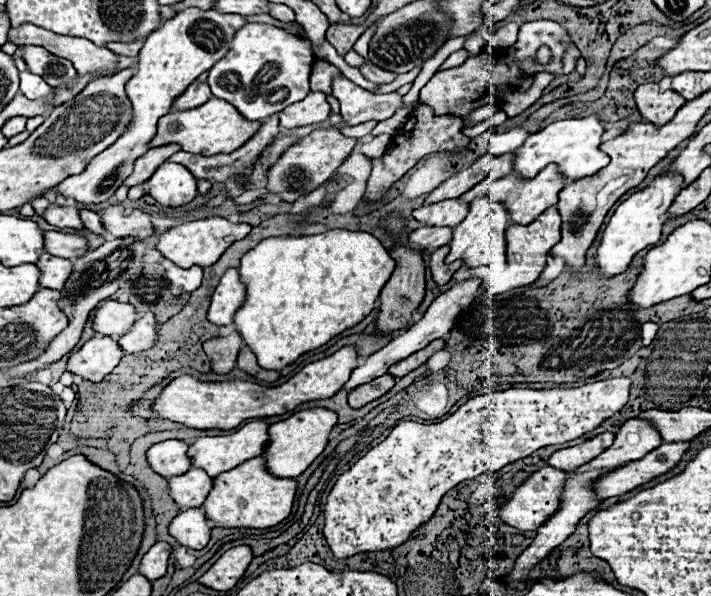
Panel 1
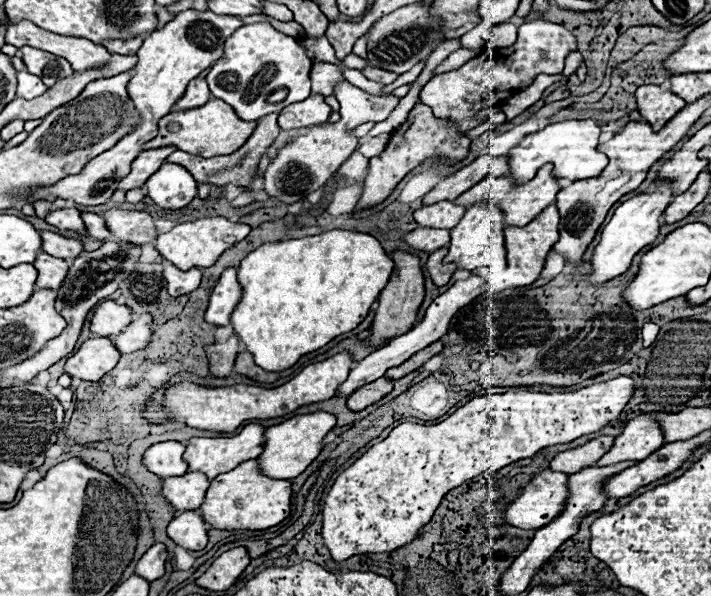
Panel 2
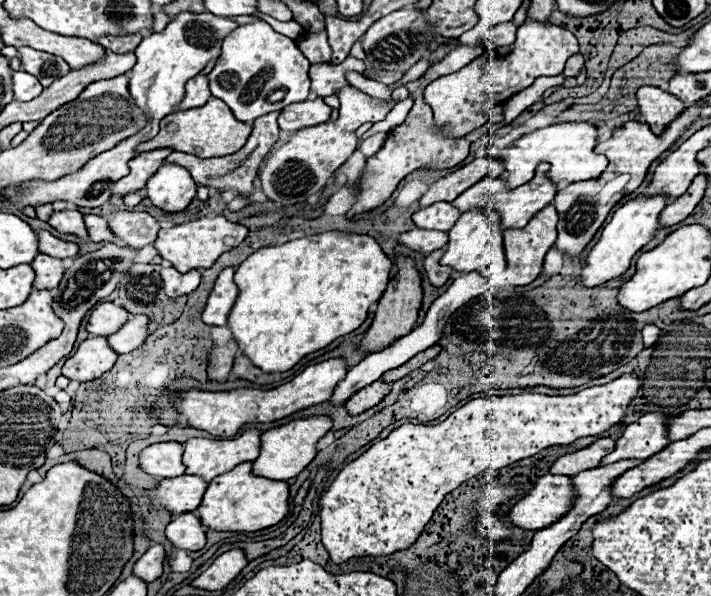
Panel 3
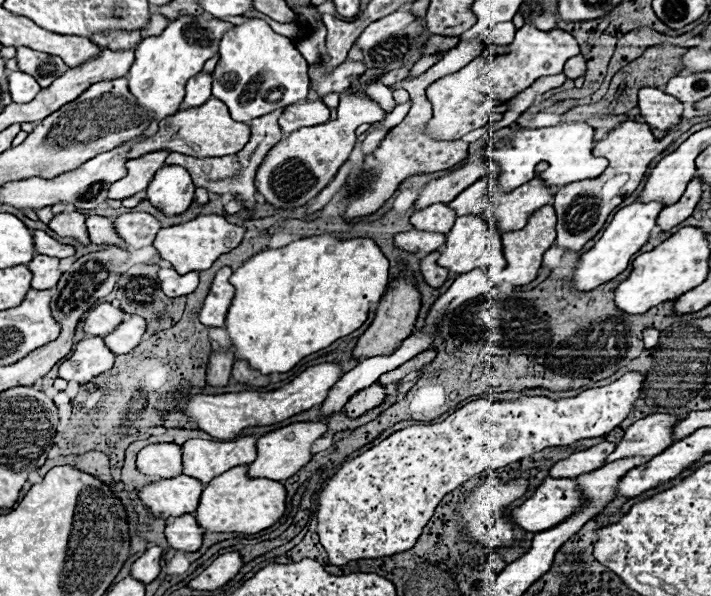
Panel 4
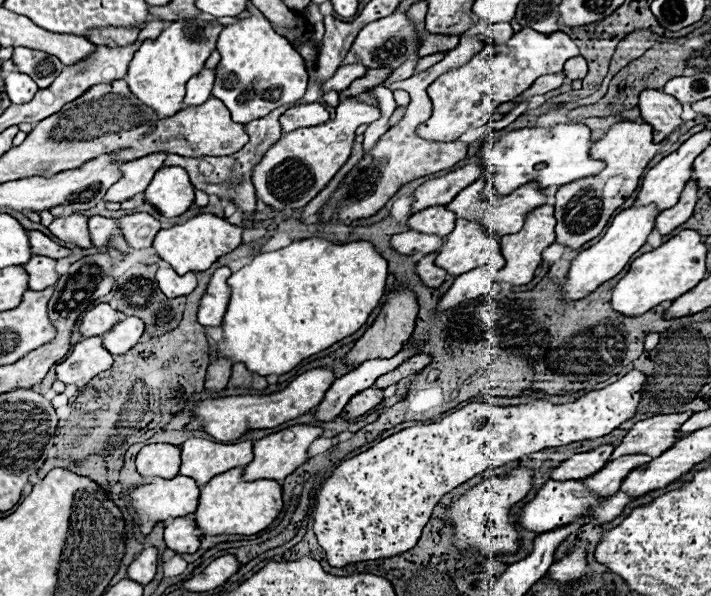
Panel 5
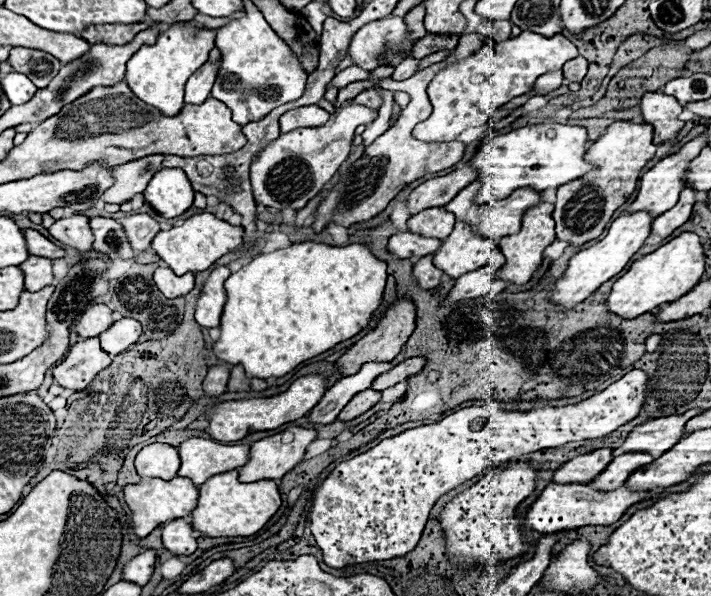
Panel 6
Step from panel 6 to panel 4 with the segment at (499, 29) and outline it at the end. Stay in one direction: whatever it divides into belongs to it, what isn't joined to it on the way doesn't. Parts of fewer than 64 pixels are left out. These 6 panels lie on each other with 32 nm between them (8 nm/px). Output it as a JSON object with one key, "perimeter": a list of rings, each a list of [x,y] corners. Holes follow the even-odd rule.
{"perimeter":[[[502,22],[490,28],[490,42],[496,45],[510,44],[515,36],[516,28],[512,22]]]}

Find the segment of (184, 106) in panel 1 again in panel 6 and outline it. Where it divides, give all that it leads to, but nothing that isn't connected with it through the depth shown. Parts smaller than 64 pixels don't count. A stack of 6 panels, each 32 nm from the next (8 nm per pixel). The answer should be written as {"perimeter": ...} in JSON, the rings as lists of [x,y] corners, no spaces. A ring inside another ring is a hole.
{"perimeter":[[[204,64],[196,74],[192,74],[186,82],[186,96],[184,104],[202,104],[206,98],[210,98],[210,90],[218,72],[218,64]]]}

